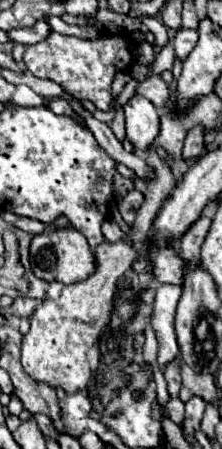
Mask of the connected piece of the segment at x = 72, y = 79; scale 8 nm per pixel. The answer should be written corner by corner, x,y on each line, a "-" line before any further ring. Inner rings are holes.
51,32
39,44
25,50
25,66
37,78
49,78
61,84
79,100
91,100
99,110
111,108
111,84
117,72
127,70
135,58
135,42
119,34
103,34
97,40
81,40
77,36
63,36

